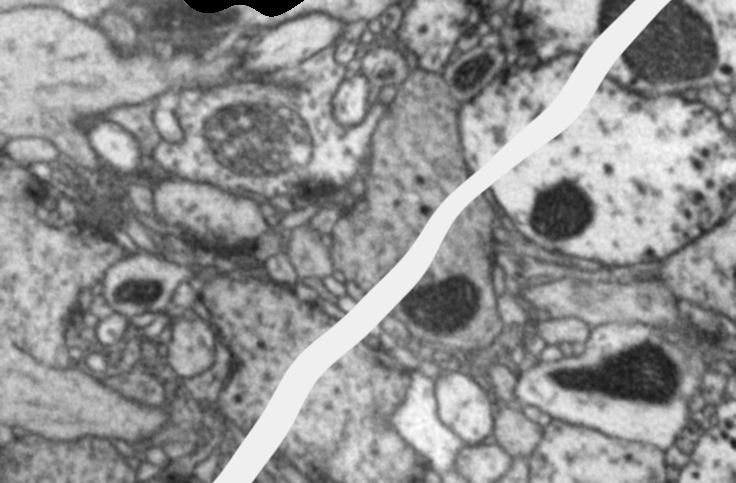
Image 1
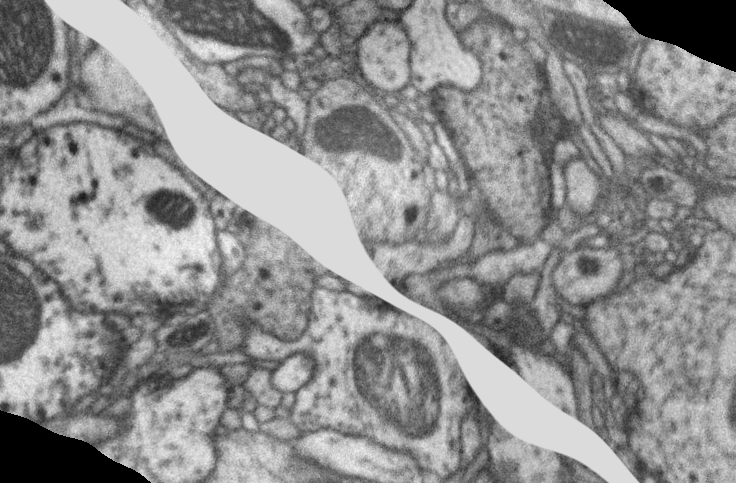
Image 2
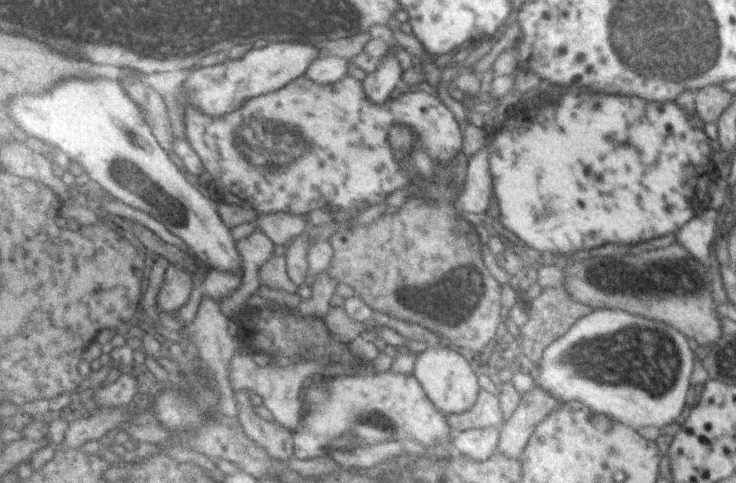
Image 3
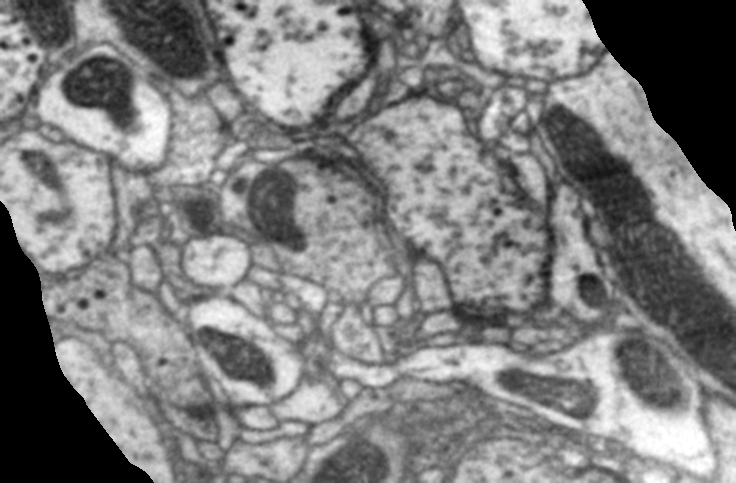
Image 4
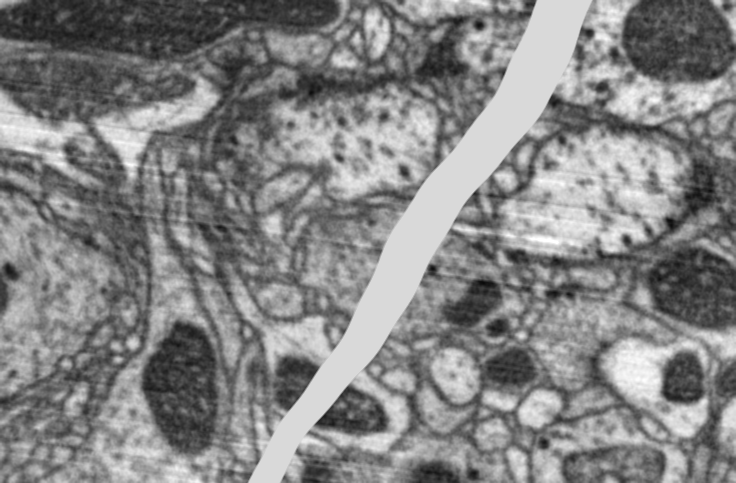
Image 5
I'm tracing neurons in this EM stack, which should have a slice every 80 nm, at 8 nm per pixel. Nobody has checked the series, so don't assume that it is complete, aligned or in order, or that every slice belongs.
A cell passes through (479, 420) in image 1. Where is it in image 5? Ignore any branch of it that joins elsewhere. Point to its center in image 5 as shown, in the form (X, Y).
(455, 372)

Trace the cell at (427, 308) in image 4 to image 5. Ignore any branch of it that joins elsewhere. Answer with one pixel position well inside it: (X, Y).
(270, 195)

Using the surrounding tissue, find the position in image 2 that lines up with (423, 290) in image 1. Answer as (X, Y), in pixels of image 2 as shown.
(375, 155)

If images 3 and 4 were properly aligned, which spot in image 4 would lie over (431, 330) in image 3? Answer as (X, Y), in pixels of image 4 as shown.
(258, 244)

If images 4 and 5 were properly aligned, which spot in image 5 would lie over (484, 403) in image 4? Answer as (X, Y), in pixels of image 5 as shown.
(152, 235)

